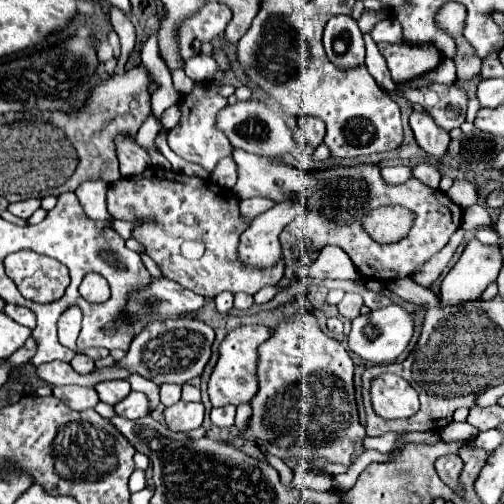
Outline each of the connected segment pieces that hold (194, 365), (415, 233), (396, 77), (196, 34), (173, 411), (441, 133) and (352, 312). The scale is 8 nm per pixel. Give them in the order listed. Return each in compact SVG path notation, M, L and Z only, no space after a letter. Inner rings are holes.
M163 318L163 320L153 320L149 322L139 336L133 338L129 352L125 358L115 362L113 366L105 370L93 370L89 374L77 374L71 364L67 362L47 362L45 366L37 366L37 374L41 380L53 384L53 386L67 386L67 384L79 384L79 386L95 386L103 380L119 380L119 378L129 378L131 374L141 374L143 378L155 382L157 386L169 382L169 384L185 384L191 382L193 378L203 374L205 364L211 358L211 344L215 340L215 332L211 326L207 326L201 320L191 320L191 318Z
M233 150L231 158L237 164L237 184L233 186L233 192L241 200L263 196L275 202L283 202L283 198L301 198L301 202L305 202L307 220L299 230L303 240L291 240L291 224L289 224L281 232L281 242L301 244L307 250L323 248L327 244L337 244L349 254L359 274L367 278L381 276L385 280L393 280L393 278L411 276L413 270L421 266L421 262L429 260L437 250L441 250L449 242L451 234L461 226L463 220L463 208L453 204L451 198L441 190L431 190L429 186L417 182L415 178L399 186L389 186L383 182L379 174L379 166L373 164L359 164L351 168L339 166L317 172L299 172L297 168L285 166L279 160L261 158L245 150ZM385 204L399 204L415 212L413 228L397 244L379 244L371 240L369 234L361 228L363 216L371 208Z
M379 42L377 46L383 58L387 60L395 84L403 84L413 78L419 78L421 74L427 74L429 70L435 70L437 64L443 60L441 52L429 44L409 46L407 42L399 42L399 44Z
M205 2L177 29L177 50L183 60L199 54L201 42L215 40L231 20L231 8L219 2Z
M177 402L165 408L165 422L173 432L191 432L203 424L203 404Z
M411 112L411 130L415 132L417 144L431 156L443 156L449 146L449 132L435 124L427 112Z
M345 294L345 298L337 304L339 314L341 314L343 318L347 318L347 320L357 318L357 316L359 316L361 306L363 306L363 300L361 300L361 296L359 296L359 294Z

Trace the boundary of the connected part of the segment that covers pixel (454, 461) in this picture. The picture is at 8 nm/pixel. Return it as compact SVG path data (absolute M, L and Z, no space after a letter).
M449 454L449 456L441 456L435 462L437 474L441 476L441 480L455 492L461 492L461 484L459 484L459 476L463 470L463 462L457 454Z

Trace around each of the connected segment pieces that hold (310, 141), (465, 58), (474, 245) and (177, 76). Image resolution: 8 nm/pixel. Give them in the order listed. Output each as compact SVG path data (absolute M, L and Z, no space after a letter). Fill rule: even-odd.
M301 116L297 120L297 128L293 130L297 140L309 148L317 148L325 136L325 124L313 116Z
M463 36L455 40L455 44L457 44L457 54L453 56L453 62L457 66L457 78L471 80L481 72L481 60L475 56L471 44Z
M473 238L463 250L457 264L449 270L441 286L441 302L457 304L479 300L481 292L497 280L497 274L503 266L503 256L499 246L481 244Z
M176 69L171 71L172 82L175 90L179 92L179 94L187 94L193 89L195 82L183 72L183 69Z

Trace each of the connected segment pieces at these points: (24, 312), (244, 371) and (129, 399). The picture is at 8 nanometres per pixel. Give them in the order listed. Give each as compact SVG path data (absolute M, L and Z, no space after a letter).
M5 304L5 310L3 312L9 318L13 318L17 324L23 324L23 326L27 326L27 328L33 330L33 326L35 326L35 314L29 308L17 306L17 304Z
M239 326L231 330L225 340L219 346L219 360L213 368L213 374L209 378L209 398L211 404L217 406L239 406L249 404L253 396L259 390L257 384L257 358L259 358L259 346L271 336L271 330L265 326Z
M129 392L129 396L125 396L113 408L115 408L117 416L129 418L129 420L137 420L137 418L141 418L141 416L147 414L147 406L149 406L149 402L147 402L145 394L141 394L141 392Z

